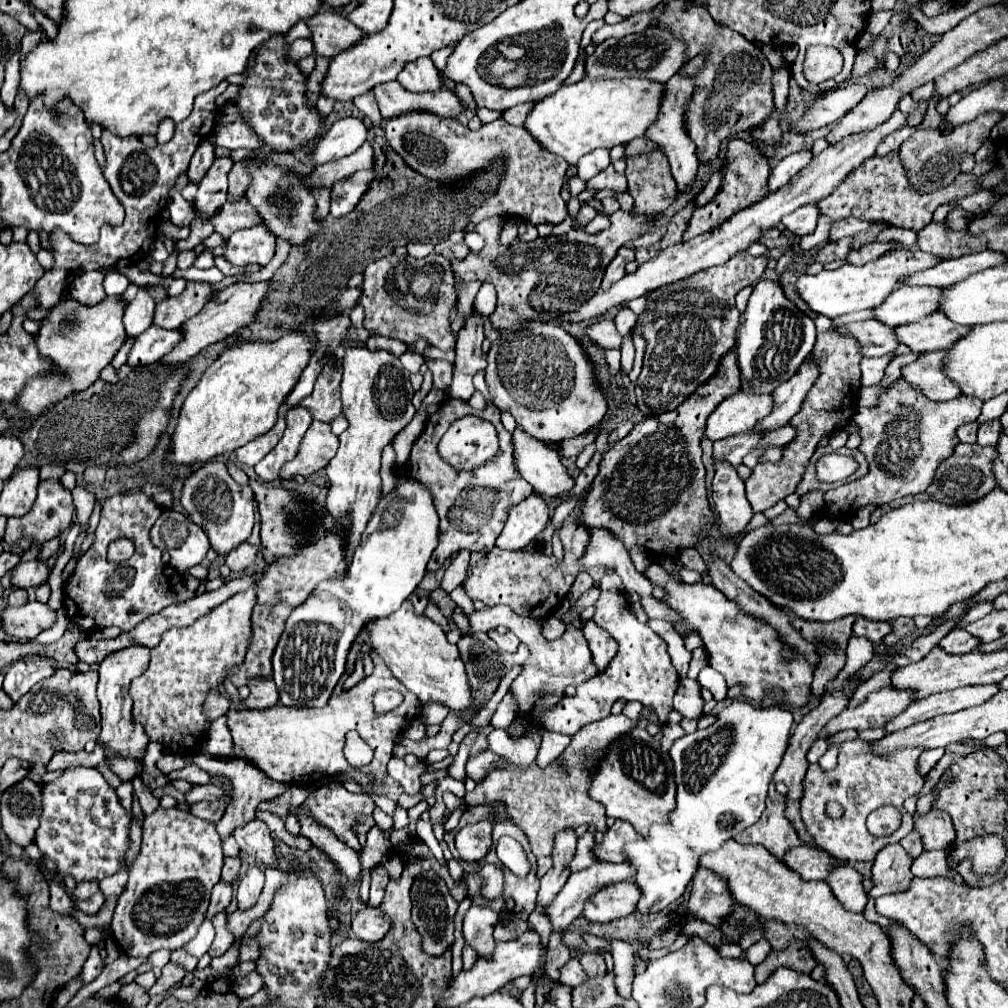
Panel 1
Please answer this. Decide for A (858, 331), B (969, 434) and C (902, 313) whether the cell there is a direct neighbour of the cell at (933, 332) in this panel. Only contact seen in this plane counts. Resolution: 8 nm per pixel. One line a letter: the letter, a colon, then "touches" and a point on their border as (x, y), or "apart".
A: touches (896, 335)
B: apart
C: touches (917, 321)

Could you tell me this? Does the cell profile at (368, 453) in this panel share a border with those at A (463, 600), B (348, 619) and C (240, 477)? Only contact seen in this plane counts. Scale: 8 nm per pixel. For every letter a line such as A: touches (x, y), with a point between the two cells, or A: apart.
A: apart
B: touches (362, 532)
C: apart

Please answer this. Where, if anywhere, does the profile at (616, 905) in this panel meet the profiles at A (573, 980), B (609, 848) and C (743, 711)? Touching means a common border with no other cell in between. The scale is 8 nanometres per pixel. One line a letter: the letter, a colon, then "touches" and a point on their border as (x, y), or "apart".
A: apart
B: apart
C: touches (642, 894)

